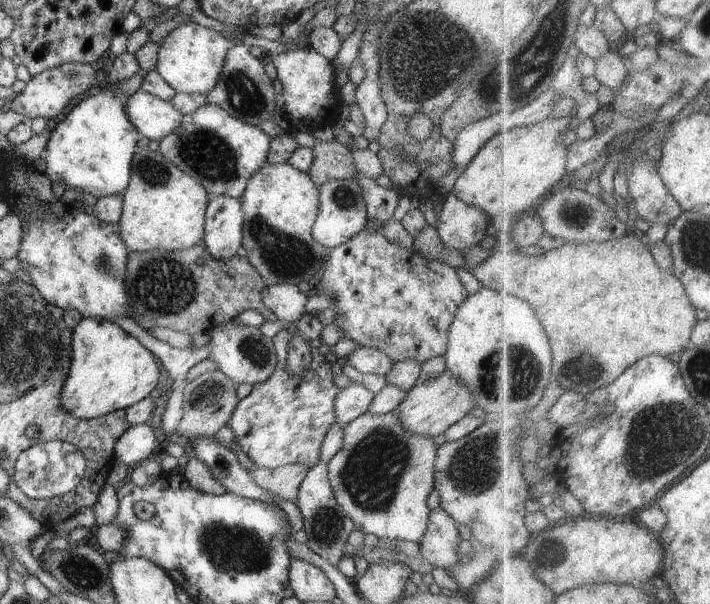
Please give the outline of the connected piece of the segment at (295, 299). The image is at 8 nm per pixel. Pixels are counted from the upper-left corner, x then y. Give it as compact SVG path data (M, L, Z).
M270 284L262 290L262 302L272 310L277 319L290 325L306 313L308 298L297 286L290 284Z

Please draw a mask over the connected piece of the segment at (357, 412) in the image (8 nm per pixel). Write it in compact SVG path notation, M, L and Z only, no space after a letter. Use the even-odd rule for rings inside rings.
M360 381L352 382L348 387L342 388L334 400L334 412L338 426L344 429L346 424L356 420L358 416L363 416L374 396Z

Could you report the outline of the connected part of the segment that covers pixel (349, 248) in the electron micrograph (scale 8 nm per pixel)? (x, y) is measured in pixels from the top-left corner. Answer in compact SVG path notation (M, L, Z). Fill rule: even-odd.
M361 173L354 174L354 178L352 178L352 180L356 180L356 182L360 184L362 192L364 192L366 224L368 221L375 219L381 222L381 227L374 232L369 233L366 230L367 226L365 225L361 232L358 232L355 236L352 236L351 240L345 241L341 246L336 246L328 252L329 254L326 257L326 260L323 262L322 269L314 283L315 289L318 292L324 292L324 294L328 294L328 298L330 298L330 308L333 309L334 306L336 315L332 323L342 330L342 338L347 338L353 341L355 344L358 344L360 347L376 348L377 350L380 350L380 352L384 352L384 355L388 356L388 358L392 360L392 364L396 364L396 362L404 362L404 360L416 360L416 362L420 362L420 364L423 365L432 358L444 356L446 353L446 344L448 343L448 328L450 327L450 324L454 322L457 309L460 307L460 304L464 303L464 300L466 300L466 298L469 296L469 293L460 283L454 268L448 266L448 264L445 264L442 261L439 261L438 259L428 259L425 256L422 256L414 247L400 248L398 244L392 244L392 242L389 242L384 236L382 232L384 226L390 219L394 218L396 204L398 204L398 200L400 198L398 191L395 189L382 188L382 186L376 182L376 179L367 178Z

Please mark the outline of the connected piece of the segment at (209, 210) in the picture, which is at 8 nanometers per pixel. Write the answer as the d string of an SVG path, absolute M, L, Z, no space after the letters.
M230 196L209 198L205 211L202 244L217 260L231 260L242 253L244 212L240 199Z

